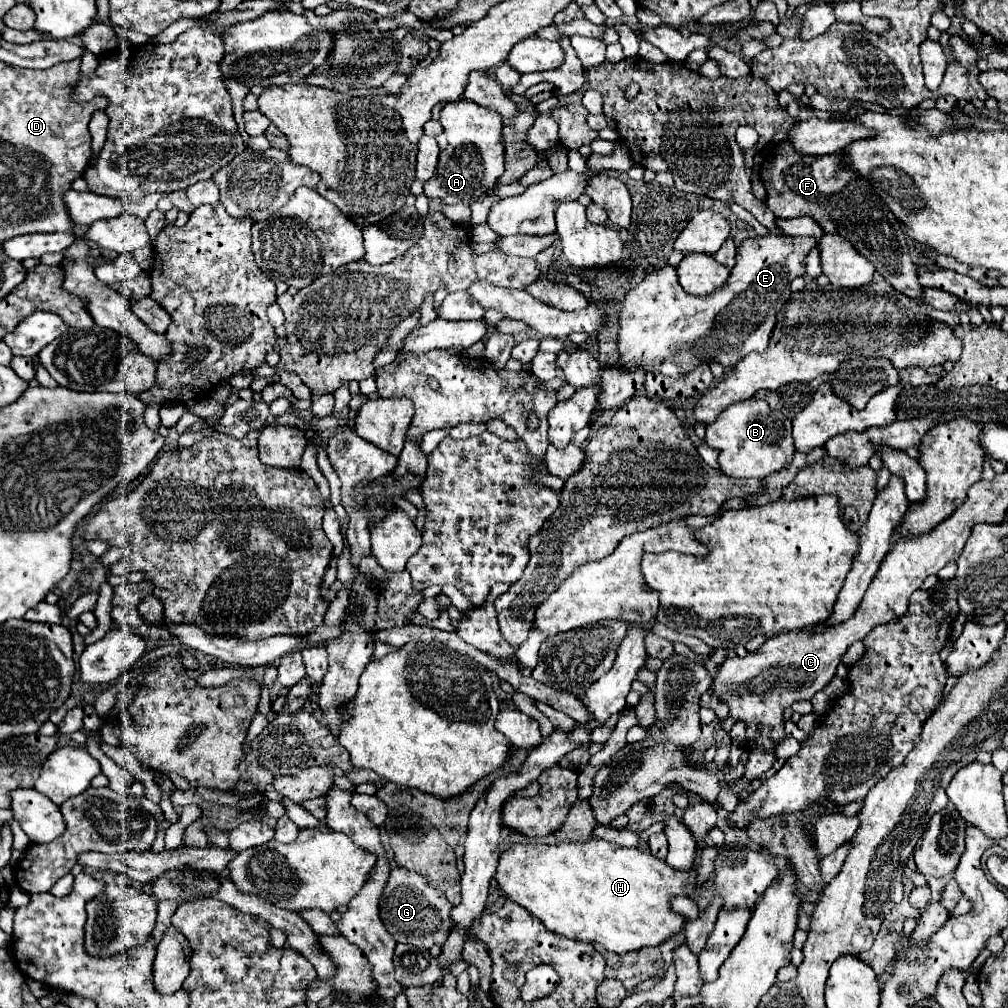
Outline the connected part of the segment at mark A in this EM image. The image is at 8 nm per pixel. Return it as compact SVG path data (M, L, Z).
M470 101L446 103L440 123L444 133L436 137L440 145L440 157L434 177L424 185L428 199L444 203L470 205L494 191L498 177L504 173L504 143L502 143L502 119L498 113L490 113Z

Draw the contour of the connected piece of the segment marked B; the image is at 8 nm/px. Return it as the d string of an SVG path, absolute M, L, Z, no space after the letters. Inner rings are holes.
M766 401L734 403L720 413L720 417L706 427L706 445L718 451L722 473L738 479L766 479L790 465L794 455L794 439L790 437L790 419L776 417L776 411Z

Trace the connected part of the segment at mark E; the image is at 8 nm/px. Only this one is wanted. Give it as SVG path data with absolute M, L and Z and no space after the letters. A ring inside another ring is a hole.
M774 233L768 237L746 239L736 245L736 265L730 281L710 297L694 297L684 293L678 283L676 267L672 265L664 265L662 269L648 273L634 289L626 293L624 301L620 303L616 365L626 369L626 373L658 371L666 377L680 379L702 363L720 363L726 371L730 371L748 353L764 353L776 327L776 315L790 297L790 283L792 279L804 275L806 255L812 247L816 247L816 239L812 237L796 237L796 243Z

